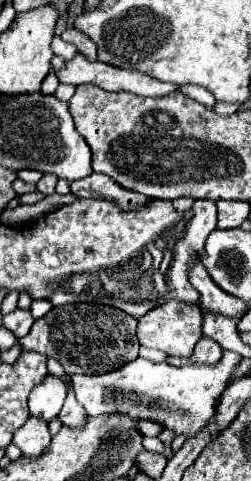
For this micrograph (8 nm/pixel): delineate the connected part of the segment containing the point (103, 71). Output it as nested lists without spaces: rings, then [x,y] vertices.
[[[79,51],[75,53],[73,59],[65,61],[63,69],[59,71],[53,69],[53,73],[61,83],[71,83],[71,85],[93,83],[105,91],[127,91],[143,97],[161,97],[177,91],[177,85],[173,83],[155,81],[153,77],[139,71],[125,71],[107,63],[89,61]]]

